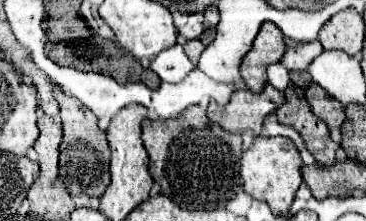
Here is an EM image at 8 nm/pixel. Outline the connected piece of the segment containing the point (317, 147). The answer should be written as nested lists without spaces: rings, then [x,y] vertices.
[[[293,83],[287,85],[285,93],[285,103],[277,109],[277,119],[279,123],[295,127],[301,137],[307,143],[307,149],[313,153],[313,157],[321,165],[335,163],[335,151],[339,149],[339,143],[335,143],[329,135],[329,127],[323,119],[313,115],[303,89],[295,87]]]

